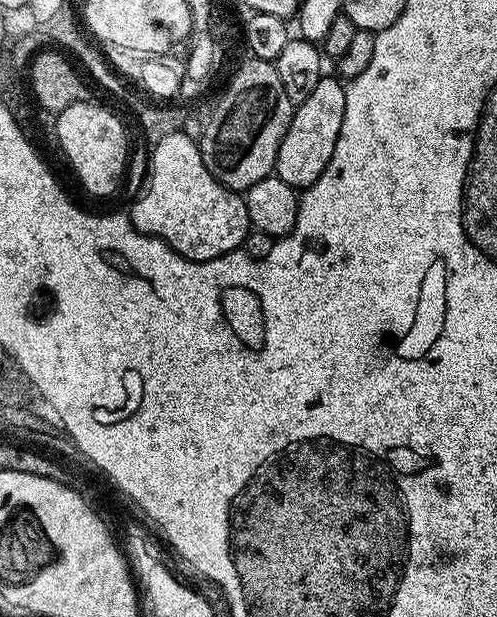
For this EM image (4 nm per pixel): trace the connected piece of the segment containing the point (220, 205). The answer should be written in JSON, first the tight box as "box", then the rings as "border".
{"box":[130,133,250,262],"border":[[[176,133],[155,142],[151,150],[148,190],[137,196],[130,209],[132,226],[162,239],[191,262],[239,251],[250,229],[246,204],[237,191],[226,188],[208,171],[197,139]]]}

